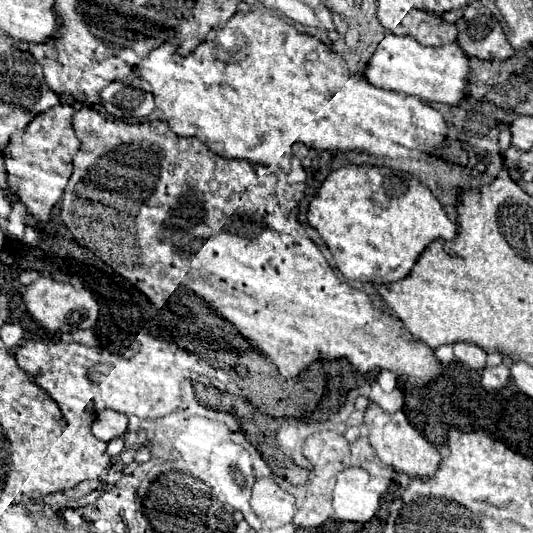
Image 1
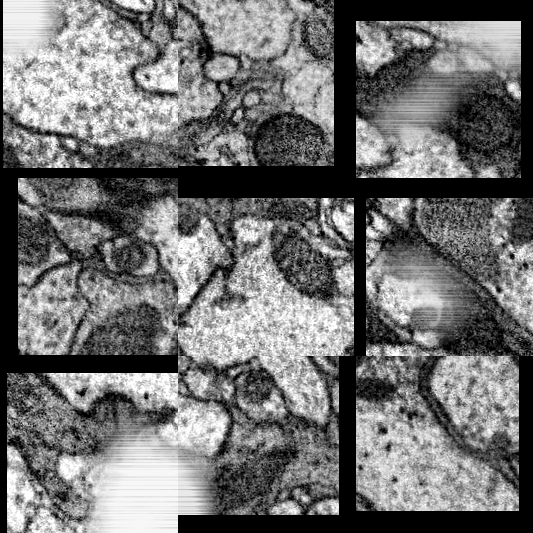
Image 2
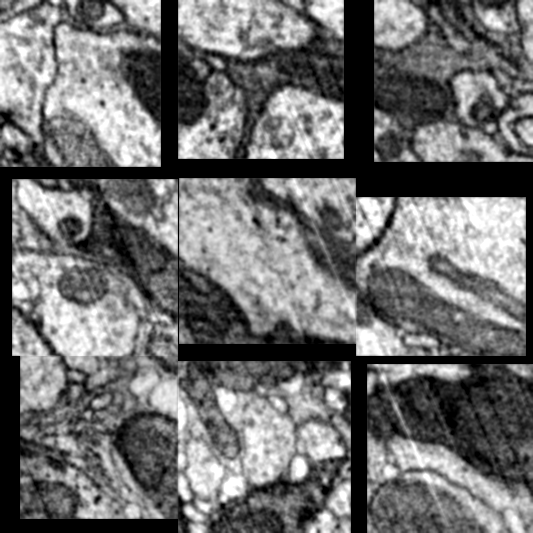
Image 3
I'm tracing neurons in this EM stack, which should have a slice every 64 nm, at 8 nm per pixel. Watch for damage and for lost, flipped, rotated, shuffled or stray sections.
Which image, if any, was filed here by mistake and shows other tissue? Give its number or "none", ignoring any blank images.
none

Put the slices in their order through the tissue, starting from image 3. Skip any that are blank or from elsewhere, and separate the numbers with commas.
3, 2, 1

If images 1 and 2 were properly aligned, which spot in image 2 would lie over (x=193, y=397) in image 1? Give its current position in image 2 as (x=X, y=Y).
(x=307, y=40)

